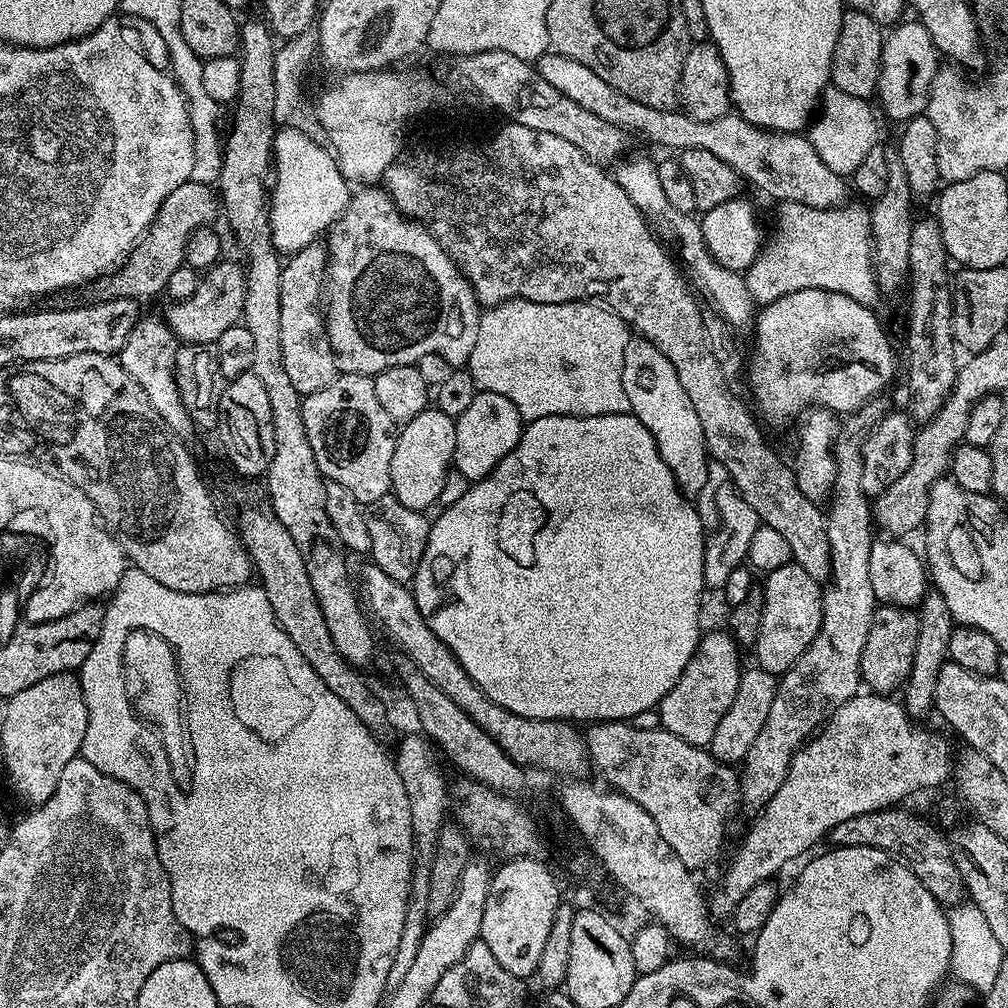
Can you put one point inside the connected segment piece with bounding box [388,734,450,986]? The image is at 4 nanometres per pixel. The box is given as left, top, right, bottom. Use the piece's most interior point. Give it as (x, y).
(429, 795)

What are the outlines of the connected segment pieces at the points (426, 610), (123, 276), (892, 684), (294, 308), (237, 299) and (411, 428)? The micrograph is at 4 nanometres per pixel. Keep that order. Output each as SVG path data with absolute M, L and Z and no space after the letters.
M623 412L605 416L547 416L527 421L518 446L494 466L489 476L469 483L466 494L458 502L447 505L444 513L431 521L426 554L422 554L416 576L410 582L412 597L436 639L456 655L456 661L468 677L495 704L510 710L510 714L565 722L631 721L632 717L659 706L674 682L682 678L682 670L686 670L686 662L690 662L702 635L700 599L706 595L706 533L695 503L684 495L676 485L674 474L670 474L670 466L666 466L656 439L637 416Z
M188 180L166 198L156 215L156 223L148 227L135 250L107 281L103 295L108 298L127 296L137 302L145 302L151 296L165 291L174 270L185 267L184 255L190 238L200 228L215 225L218 220L218 196L209 185Z
M886 604L877 607L870 622L870 634L866 634L866 646L862 646L860 678L873 693L896 694L908 683L908 675L914 662L914 646L918 646L919 615L912 608L900 608Z
M317 242L306 246L301 252L293 252L283 261L280 270L282 282L282 362L294 390L298 390L301 397L308 396L311 392L322 390L330 386L338 375L338 357L336 351L330 346L328 325L325 313L322 311L322 281L326 276L328 267L328 253L323 243Z
M228 258L221 259L215 268L207 269L201 279L198 290L189 300L178 300L169 303L166 319L170 330L175 334L177 341L186 344L215 345L218 338L226 330L241 323L244 314L244 293L246 291L246 272L234 261Z
M434 406L410 418L410 422L397 431L394 458L390 458L390 482L391 495L396 496L402 506L410 506L410 510L415 512L424 512L432 503L435 505L439 501L442 482L446 482L453 467L455 437L455 419L442 414Z

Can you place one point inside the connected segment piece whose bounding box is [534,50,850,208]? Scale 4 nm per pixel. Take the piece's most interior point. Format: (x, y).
(784, 165)

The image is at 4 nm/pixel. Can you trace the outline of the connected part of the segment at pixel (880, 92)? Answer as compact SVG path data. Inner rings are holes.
M915 18L908 19L897 23L885 35L880 77L876 87L876 96L884 107L885 114L892 120L900 120L899 122L907 122L927 113L932 83L942 67L942 56L937 52L926 26L922 26Z

